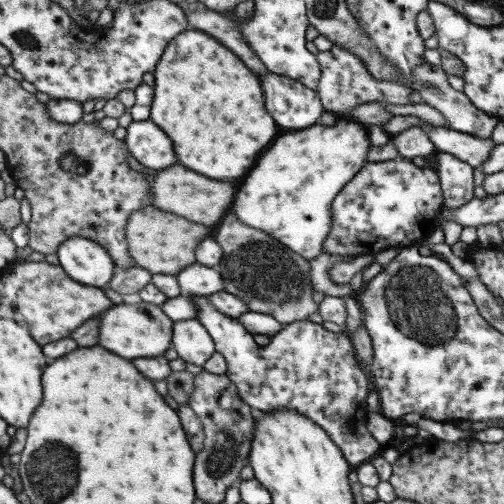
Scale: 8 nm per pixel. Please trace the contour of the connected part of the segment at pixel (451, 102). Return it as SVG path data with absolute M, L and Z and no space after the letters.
M426 62L414 68L409 78L409 87L421 94L423 103L432 108L436 108L436 110L444 116L446 121L448 121L448 126L450 126L449 129L466 135L472 135L476 138L484 138L484 140L491 138L494 127L501 119L477 110L477 107L472 105L466 93L454 90L454 88L450 86L448 77L449 75L446 74L441 65L436 66Z

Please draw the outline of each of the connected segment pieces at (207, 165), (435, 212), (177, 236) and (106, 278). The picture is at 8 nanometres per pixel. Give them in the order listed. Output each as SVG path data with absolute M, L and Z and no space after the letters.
M186 30L174 37L168 48L164 49L154 75L154 98L149 120L158 124L172 140L178 154L178 162L198 174L204 174L214 180L236 180L244 176L256 162L262 152L274 138L281 133L268 110L264 108L265 94L260 90L258 76L240 62L228 48L218 40L210 38L204 31Z
M398 158L383 162L366 162L332 201L331 229L324 240L323 253L351 259L364 254L375 255L390 247L411 247L414 241L426 241L428 234L432 234L432 230L440 225L441 210L443 190L439 174L434 169L418 167L412 161Z
M150 205L130 214L125 233L130 256L138 267L153 275L171 274L176 277L183 268L197 262L196 247L200 245L200 241L211 237L213 231L209 226L184 220L177 214Z
M76 234L58 247L57 255L65 273L80 284L105 288L113 277L115 264L112 257L91 239Z

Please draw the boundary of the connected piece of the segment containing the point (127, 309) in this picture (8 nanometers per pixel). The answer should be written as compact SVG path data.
M140 301L136 304L115 305L102 316L100 346L122 358L152 358L164 356L172 346L173 320L164 314L161 306Z

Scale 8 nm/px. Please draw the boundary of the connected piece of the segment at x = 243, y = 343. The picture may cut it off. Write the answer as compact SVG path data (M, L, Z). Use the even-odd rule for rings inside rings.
M190 296L197 306L197 319L207 328L215 342L215 351L220 352L227 362L227 378L236 386L240 398L251 406L256 414L290 409L320 425L334 444L340 448L348 464L354 468L377 456L385 448L367 429L367 396L370 390L368 378L355 354L355 348L348 335L331 332L321 324L301 320L291 322L270 338L267 346L257 345L253 334L246 330L238 319L222 314L214 308L213 302L205 296Z

